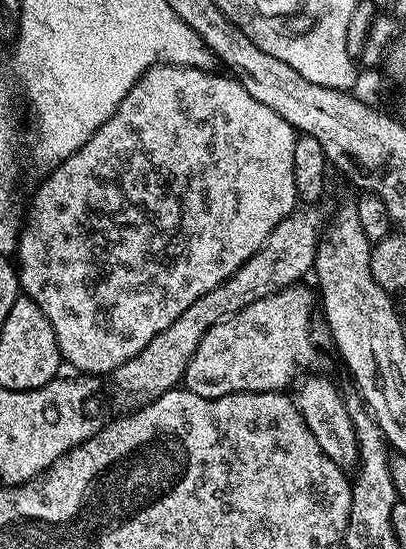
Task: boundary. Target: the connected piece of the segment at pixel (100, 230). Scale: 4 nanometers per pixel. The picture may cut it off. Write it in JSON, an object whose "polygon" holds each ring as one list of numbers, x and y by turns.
{"polygon":[[155,65,136,81,134,87,121,99,117,111,93,134,69,159,58,162,56,168,39,185,35,198,31,201,31,214,19,230,17,246,17,272,19,288,22,296,33,299,41,311,45,311,45,319,53,327,53,335,57,339,59,356,64,362,72,365,72,370,83,375,103,373,110,375,121,363,129,363,133,355,137,355,153,339,153,335,161,335,189,303,201,299,205,291,213,291,217,283,221,283,241,263,245,263,263,246,265,239,297,207,295,196,295,180,293,179,293,147,296,131,277,111,265,107,265,103,257,103,249,91,234,76,218,77,218,72,205,69,193,69,185,65]]}

